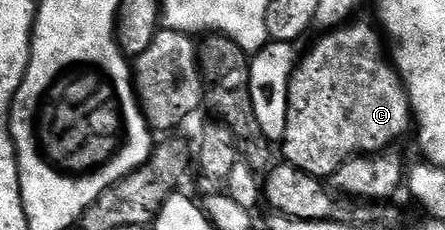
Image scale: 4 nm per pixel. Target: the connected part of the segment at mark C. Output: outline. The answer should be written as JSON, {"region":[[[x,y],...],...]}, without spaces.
{"region":[[[355,21],[329,29],[320,35],[324,37],[318,38],[313,43],[312,50],[301,56],[288,84],[283,160],[321,179],[331,178],[332,173],[338,171],[338,167],[342,167],[342,163],[346,163],[351,157],[391,150],[395,146],[392,144],[414,125],[412,104],[408,102],[404,80],[400,78],[395,65],[390,63],[385,42],[377,26],[372,26],[368,21]]]}

